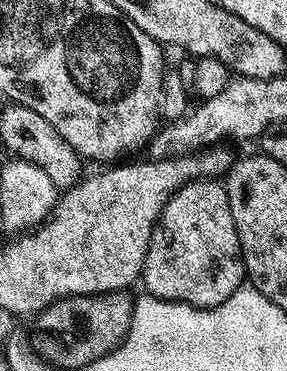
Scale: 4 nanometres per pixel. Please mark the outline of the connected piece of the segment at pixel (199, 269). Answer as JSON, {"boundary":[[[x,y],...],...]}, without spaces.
{"boundary":[[[201,177],[198,179],[189,179],[183,183],[180,188],[168,199],[164,204],[160,220],[156,223],[156,228],[152,230],[152,240],[148,246],[146,253],[146,261],[144,262],[144,270],[142,272],[143,290],[149,295],[158,297],[159,299],[168,299],[171,303],[189,303],[192,307],[217,307],[222,301],[226,301],[234,292],[242,286],[246,279],[244,270],[244,258],[240,256],[240,242],[238,241],[238,229],[234,225],[234,217],[230,213],[230,197],[228,196],[228,188],[223,182],[215,183],[214,180],[208,179],[212,177]]]}

